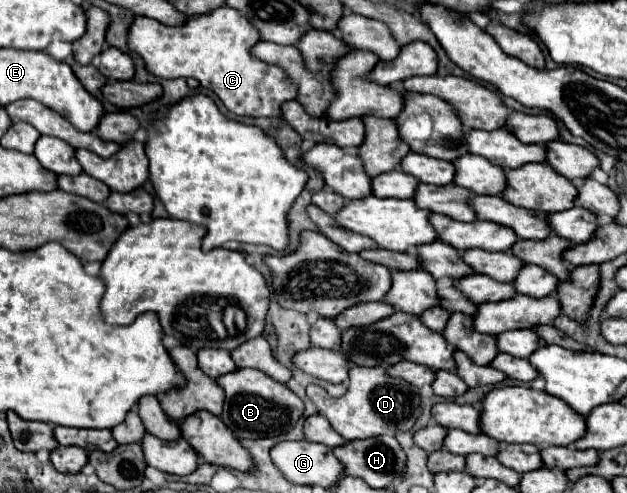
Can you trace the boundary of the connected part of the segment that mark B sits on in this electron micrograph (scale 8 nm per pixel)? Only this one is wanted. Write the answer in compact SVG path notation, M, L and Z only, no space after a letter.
M254 368L234 370L222 378L216 378L216 382L226 392L226 402L220 418L240 440L280 436L282 432L288 432L298 422L304 410L304 402L292 390L288 390L284 384L268 378L264 372Z

